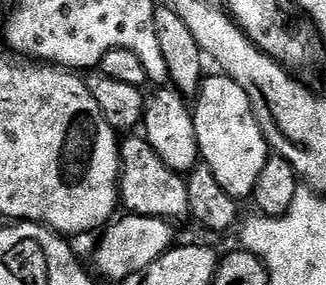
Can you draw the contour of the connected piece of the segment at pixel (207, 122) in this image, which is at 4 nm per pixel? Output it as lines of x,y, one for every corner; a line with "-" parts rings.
210,74
202,81
202,91
198,93
196,103
198,108
193,109
194,125
201,163
216,174
216,182
220,182
230,196
253,197
254,187
266,163
272,158
272,149
258,125
252,102
248,102
248,94
244,94
232,78

